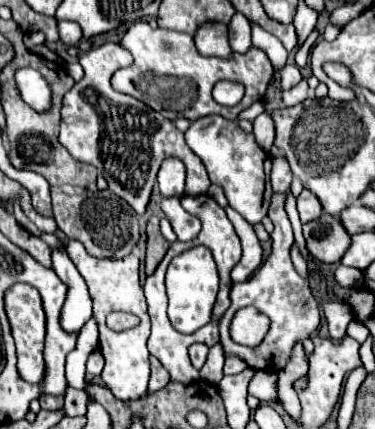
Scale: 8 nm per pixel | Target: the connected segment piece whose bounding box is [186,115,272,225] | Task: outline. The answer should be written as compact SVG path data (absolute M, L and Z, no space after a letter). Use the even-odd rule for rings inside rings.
M218 115L202 117L192 121L186 131L188 147L202 159L210 183L222 187L228 205L236 209L250 225L260 223L266 217L266 209L262 209L266 189L270 187L270 155L256 143L252 133L244 133L238 127L238 121L228 121Z

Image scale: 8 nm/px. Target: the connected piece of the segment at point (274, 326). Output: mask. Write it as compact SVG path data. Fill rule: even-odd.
M274 193L272 201L270 201L270 207L268 207L268 217L274 223L274 233L270 235L272 243L274 243L272 251L276 251L276 253L272 253L268 257L268 261L262 263L262 267L258 267L258 271L252 277L248 277L242 283L234 283L232 285L232 291L230 291L232 305L224 313L224 317L220 319L220 341L224 345L226 355L242 357L248 363L248 367L252 367L252 369L274 369L274 371L280 371L286 365L294 343L298 339L310 337L310 333L320 323L320 309L318 309L318 303L316 303L316 299L312 295L310 283L296 273L296 269L294 269L294 265L290 261L290 255L284 253L284 251L290 251L290 245L294 243L292 225L290 225L290 219L286 215L284 203L286 203L286 193ZM242 307L256 307L258 311L262 311L270 319L268 337L264 337L262 343L256 345L256 347L238 345L230 337L228 329L230 329L232 317Z

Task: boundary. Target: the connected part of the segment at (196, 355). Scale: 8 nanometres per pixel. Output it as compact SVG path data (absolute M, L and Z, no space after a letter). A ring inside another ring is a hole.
M198 343L198 345L190 345L188 355L190 355L190 359L192 359L192 365L194 365L196 369L200 369L200 367L204 365L204 361L206 361L208 347L206 347L206 345L202 345L202 343Z

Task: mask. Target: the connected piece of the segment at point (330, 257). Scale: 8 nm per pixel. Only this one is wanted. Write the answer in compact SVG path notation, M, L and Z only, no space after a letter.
M322 213L320 219L306 223L304 237L308 251L322 263L338 263L352 243L340 217L328 213Z

